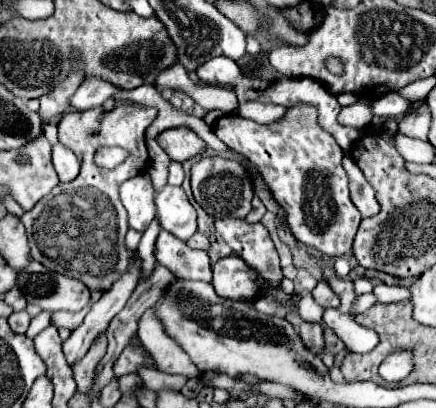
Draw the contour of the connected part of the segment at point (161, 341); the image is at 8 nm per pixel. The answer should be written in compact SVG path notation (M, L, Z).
M151 308L145 310L145 314L139 318L137 336L141 338L141 344L149 350L149 354L155 358L157 370L167 374L199 372L199 368L191 364L187 352L183 352L183 348L179 348L179 344L175 344L175 340L171 340L171 336L163 332L163 324L155 320L155 312L151 312Z

